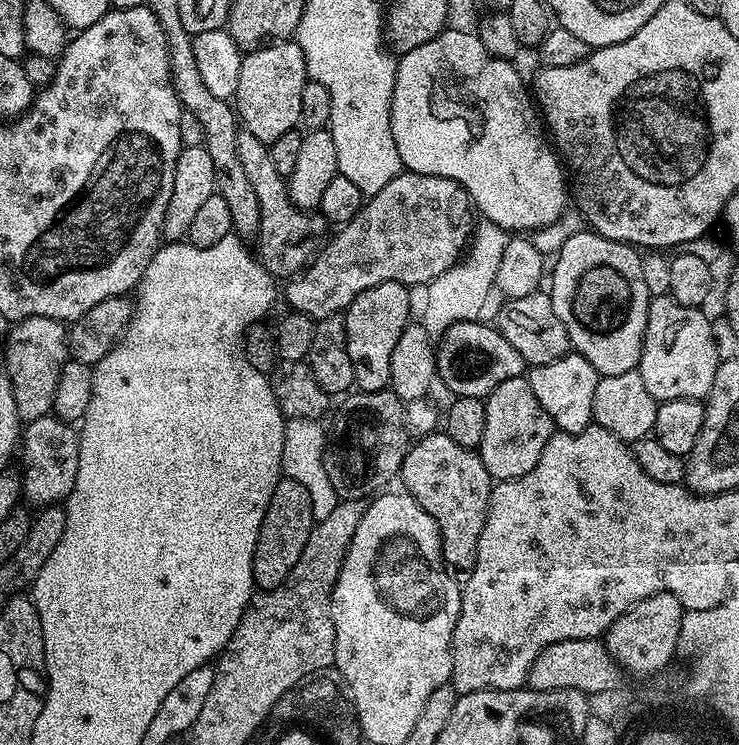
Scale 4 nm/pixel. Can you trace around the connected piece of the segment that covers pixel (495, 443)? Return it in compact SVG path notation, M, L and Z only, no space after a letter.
M515 376L502 382L484 400L486 406L486 430L478 449L480 461L486 466L493 481L513 480L530 470L534 462L542 458L546 442L550 442L554 425L550 414L542 410L542 402L534 398L524 376Z

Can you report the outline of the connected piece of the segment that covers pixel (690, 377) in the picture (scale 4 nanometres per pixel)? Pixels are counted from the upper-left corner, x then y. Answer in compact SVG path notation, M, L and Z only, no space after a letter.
M671 295L653 296L648 301L648 321L638 371L646 390L657 402L674 398L703 401L714 386L714 374L722 359L716 349L712 324L700 308L682 306Z

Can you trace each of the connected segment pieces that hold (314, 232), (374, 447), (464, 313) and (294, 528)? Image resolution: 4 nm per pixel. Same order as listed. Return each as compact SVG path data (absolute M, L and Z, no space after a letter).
M243 130L238 134L238 158L242 162L242 170L246 170L250 187L258 198L260 230L254 240L260 247L258 259L271 276L291 278L311 264L325 239L326 221L315 211L302 209L290 199L285 177L274 170L268 145L254 138L254 134Z
M356 390L341 400L344 401L340 409L331 413L332 425L329 423L326 428L326 474L340 500L372 498L387 489L391 480L395 481L399 477L400 467L408 453L410 437L404 428L405 401L400 400L391 390Z
M481 219L474 227L470 241L463 257L451 267L446 274L434 279L426 286L424 310L420 322L428 334L439 340L446 330L460 321L477 320L482 314L489 294L493 293L498 272L497 258L500 247L508 239L505 229L489 220Z
M282 478L266 506L266 514L262 518L262 526L256 539L252 582L257 589L277 588L282 582L286 582L298 558L302 558L302 550L306 550L306 542L312 533L313 523L310 494L306 494L306 486Z

